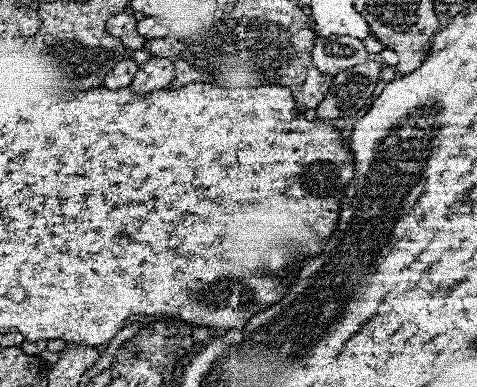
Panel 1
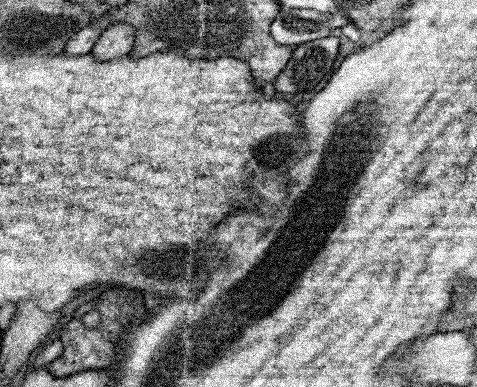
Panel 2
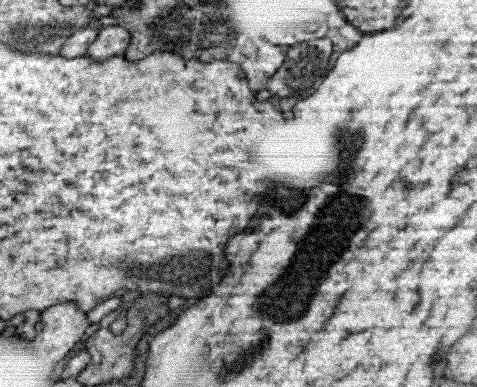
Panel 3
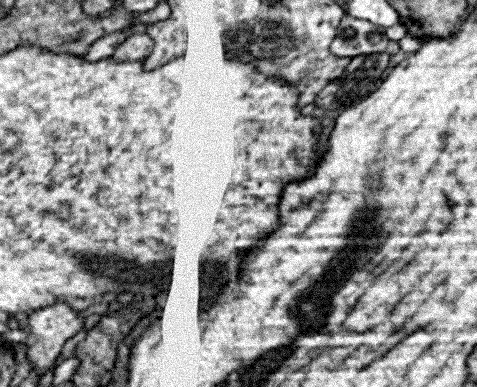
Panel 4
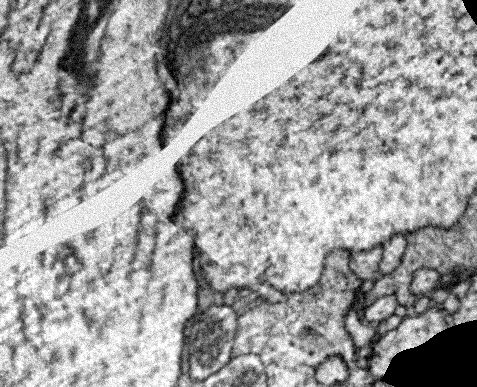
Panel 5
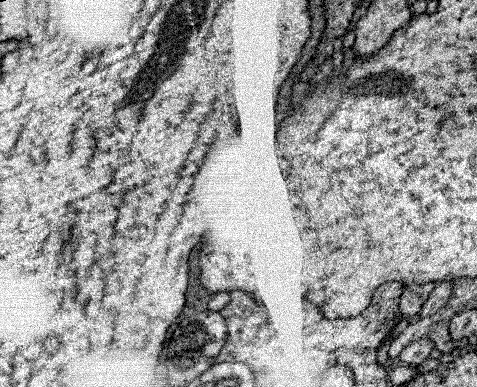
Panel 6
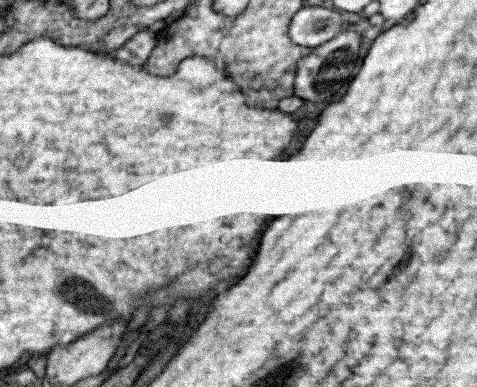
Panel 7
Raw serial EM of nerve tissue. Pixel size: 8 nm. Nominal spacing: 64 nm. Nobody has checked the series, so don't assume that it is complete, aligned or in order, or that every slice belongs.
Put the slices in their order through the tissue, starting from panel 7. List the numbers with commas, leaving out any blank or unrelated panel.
7, 6, 5, 4, 3, 2, 1

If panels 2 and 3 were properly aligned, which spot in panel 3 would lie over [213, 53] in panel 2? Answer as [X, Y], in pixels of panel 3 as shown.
[207, 56]

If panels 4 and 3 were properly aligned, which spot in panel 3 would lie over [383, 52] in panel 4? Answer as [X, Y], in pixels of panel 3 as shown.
[325, 40]

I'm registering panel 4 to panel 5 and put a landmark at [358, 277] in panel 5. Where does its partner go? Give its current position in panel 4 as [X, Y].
[150, 38]

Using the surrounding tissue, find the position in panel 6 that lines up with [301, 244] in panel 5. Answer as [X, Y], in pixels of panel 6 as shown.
[359, 273]

